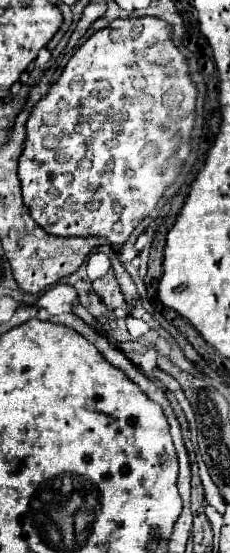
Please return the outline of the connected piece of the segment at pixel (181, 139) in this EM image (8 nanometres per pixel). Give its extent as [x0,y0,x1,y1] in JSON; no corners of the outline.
[19,17,197,247]

